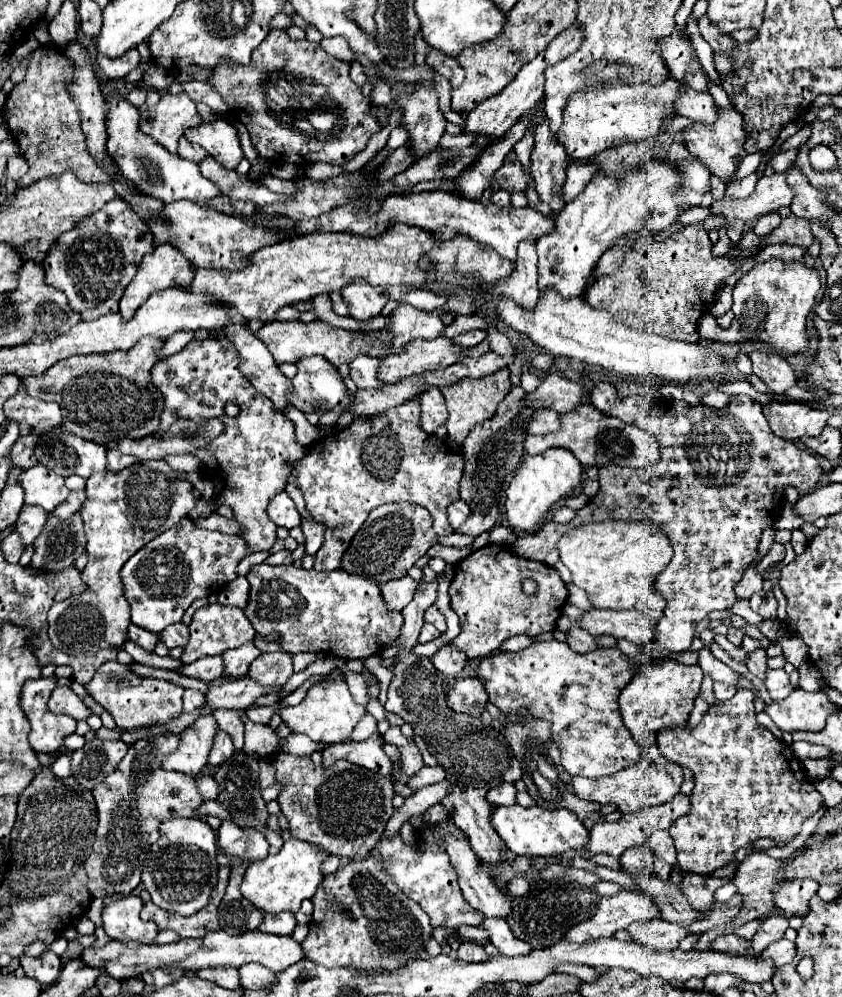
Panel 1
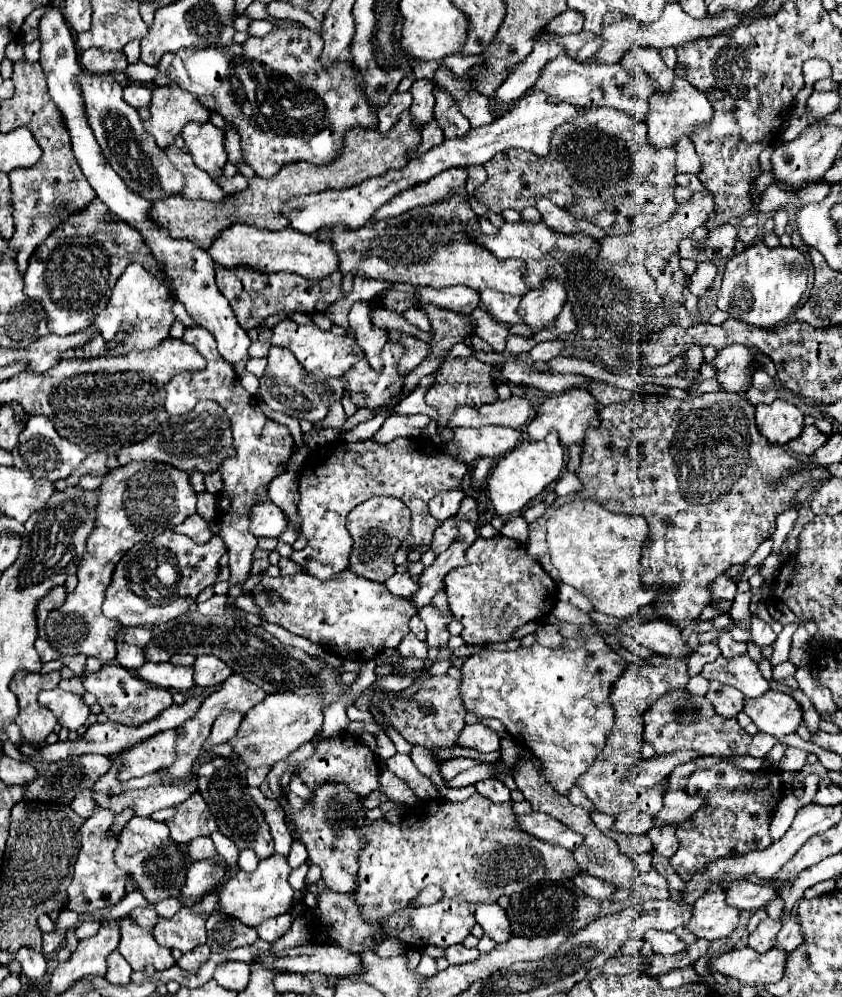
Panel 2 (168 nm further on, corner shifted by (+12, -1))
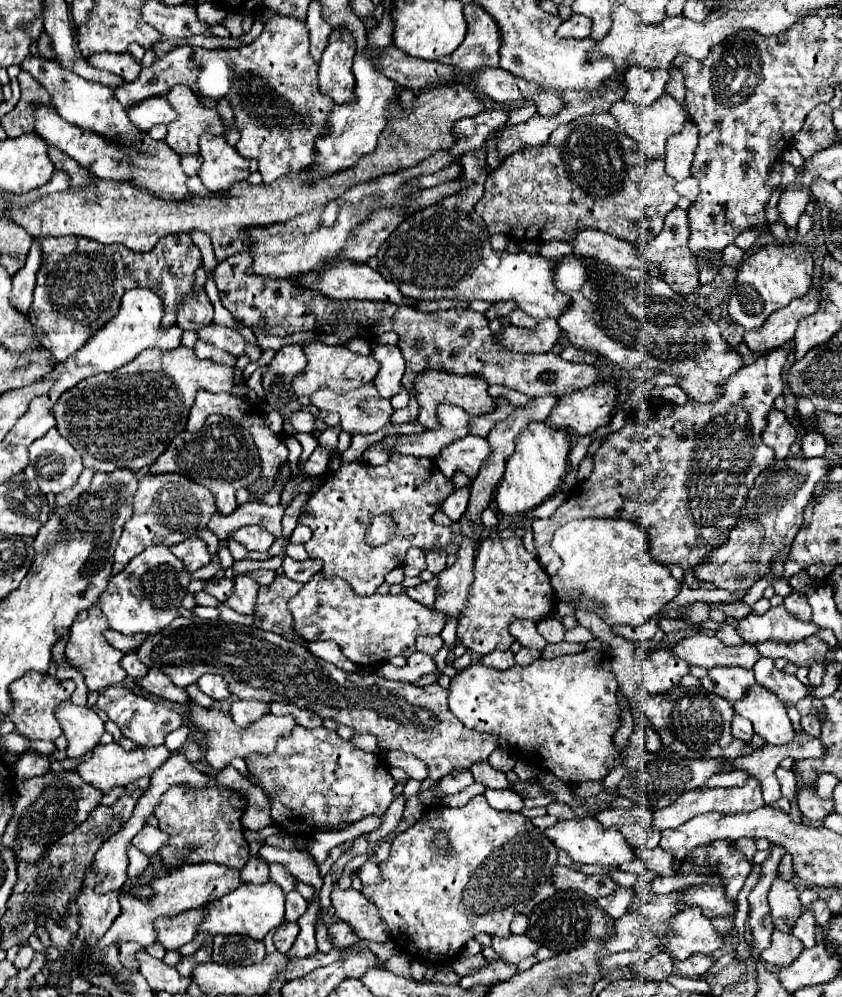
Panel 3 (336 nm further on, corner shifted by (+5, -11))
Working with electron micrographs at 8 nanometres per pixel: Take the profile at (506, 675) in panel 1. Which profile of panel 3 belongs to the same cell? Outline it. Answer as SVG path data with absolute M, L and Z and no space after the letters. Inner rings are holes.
M584 650L578 654L566 654L566 656L558 656L558 658L538 658L528 666L512 666L508 670L496 670L496 668L486 668L484 664L472 664L466 670L460 670L450 684L450 696L448 696L448 704L452 714L466 726L472 728L476 732L486 732L486 734L494 734L498 736L498 746L506 748L506 750L515 750L521 754L525 752L529 754L533 762L538 762L540 768L546 768L548 772L552 772L556 778L559 778L564 784L578 784L578 782L586 782L586 780L604 780L608 776L608 772L612 772L614 768L618 768L622 764L625 751L624 748L619 748L614 744L614 734L620 728L620 706L616 700L616 692L618 692L618 682L614 678L612 672L612 664L610 664L610 656L600 652L600 650Z

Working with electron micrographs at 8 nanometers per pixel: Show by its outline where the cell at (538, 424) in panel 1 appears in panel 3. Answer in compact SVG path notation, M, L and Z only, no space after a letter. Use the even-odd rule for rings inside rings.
M464 436L440 450L440 456L436 458L436 466L448 478L454 472L464 472L470 480L474 480L478 476L482 462L488 458L488 452L490 452L490 444L486 438Z

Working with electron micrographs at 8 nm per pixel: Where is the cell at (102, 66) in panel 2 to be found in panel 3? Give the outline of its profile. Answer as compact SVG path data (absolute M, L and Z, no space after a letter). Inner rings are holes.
M122 52L122 54L92 54L88 58L88 62L94 68L110 70L110 72L122 76L126 82L136 80L138 74L140 74L140 62L136 62L130 52Z

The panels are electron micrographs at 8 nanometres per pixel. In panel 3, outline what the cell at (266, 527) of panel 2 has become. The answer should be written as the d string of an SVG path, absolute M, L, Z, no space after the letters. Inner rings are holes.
M244 526L236 530L232 538L246 550L258 550L258 552L268 552L268 548L274 544L274 536L260 526Z

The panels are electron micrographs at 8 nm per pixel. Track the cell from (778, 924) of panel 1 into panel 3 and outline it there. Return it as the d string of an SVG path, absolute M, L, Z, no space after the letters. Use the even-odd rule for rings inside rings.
M774 930L772 944L770 944L770 948L766 948L762 952L760 958L764 962L768 962L770 966L782 968L782 966L792 964L802 950L804 950L804 944L796 936L786 934L786 932L780 932L780 930Z

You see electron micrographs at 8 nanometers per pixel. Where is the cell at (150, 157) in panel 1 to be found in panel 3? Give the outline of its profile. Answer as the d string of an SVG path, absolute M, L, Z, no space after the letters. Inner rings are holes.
M30 54L24 58L20 68L24 72L28 72L34 80L38 80L38 84L50 94L50 104L56 108L56 112L66 122L70 122L78 128L84 128L84 130L98 132L114 142L130 144L130 142L138 140L140 130L128 120L126 108L122 104L118 104L118 100L114 98L114 90L104 88L102 84L94 84L90 80L84 80L72 72L64 72L56 60L48 60L44 56Z

